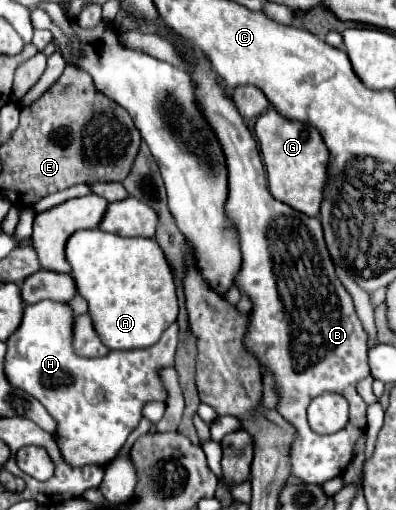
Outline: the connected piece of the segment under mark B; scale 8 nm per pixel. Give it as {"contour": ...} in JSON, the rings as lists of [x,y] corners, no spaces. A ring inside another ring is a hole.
{"contour":[[[166,28],[166,36],[170,38],[170,44],[178,50],[180,58],[188,64],[190,80],[196,84],[196,106],[200,108],[202,116],[208,120],[212,132],[216,132],[220,146],[224,146],[226,156],[226,168],[228,168],[228,200],[224,204],[228,222],[236,230],[240,254],[242,254],[242,266],[234,278],[236,286],[246,294],[252,302],[252,310],[248,316],[252,316],[252,326],[248,324],[248,336],[244,336],[244,346],[256,360],[260,360],[260,370],[272,372],[272,378],[276,380],[276,388],[280,388],[280,400],[276,410],[284,420],[288,420],[296,428],[296,440],[292,442],[290,456],[292,456],[292,476],[296,476],[302,482],[316,482],[322,484],[326,480],[332,480],[334,476],[340,476],[344,468],[348,468],[348,460],[352,460],[352,444],[356,444],[358,436],[366,432],[366,402],[356,392],[356,384],[362,378],[370,376],[368,366],[368,334],[356,314],[352,296],[346,292],[342,282],[338,280],[334,272],[334,264],[328,256],[324,238],[322,238],[322,226],[318,218],[306,216],[288,204],[278,202],[272,198],[272,194],[266,188],[266,172],[262,158],[258,156],[256,142],[246,128],[242,116],[238,114],[232,98],[222,86],[220,76],[216,76],[216,70],[210,66],[210,60],[206,56],[198,56],[194,48],[184,44],[184,38],[176,34],[174,30]],[[324,392],[336,392],[342,394],[350,404],[350,420],[344,430],[320,436],[316,434],[308,420],[306,420],[306,408],[308,404],[324,394]]]}

